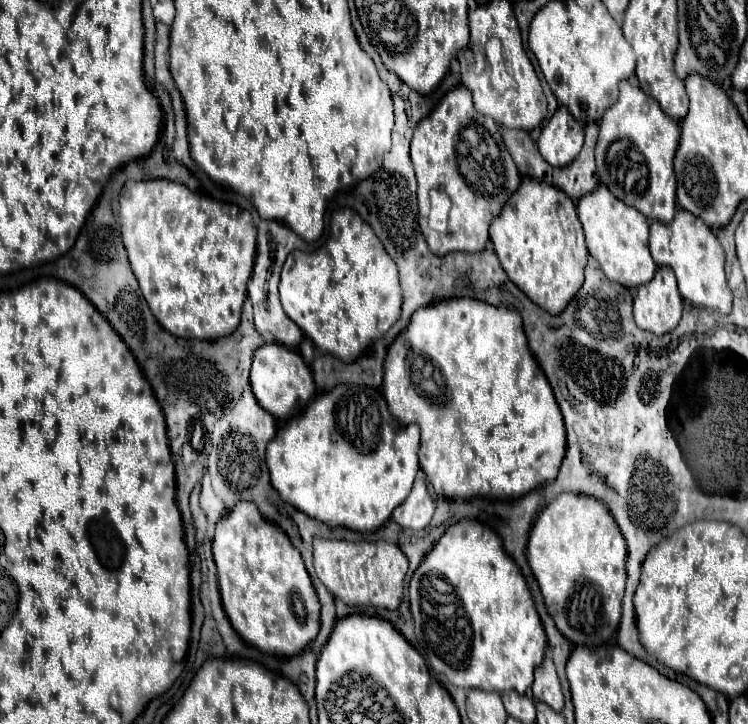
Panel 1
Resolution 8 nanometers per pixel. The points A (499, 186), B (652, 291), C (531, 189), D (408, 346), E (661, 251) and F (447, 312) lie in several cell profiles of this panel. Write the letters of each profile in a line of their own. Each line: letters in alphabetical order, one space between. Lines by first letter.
A
B
C
D F
E

